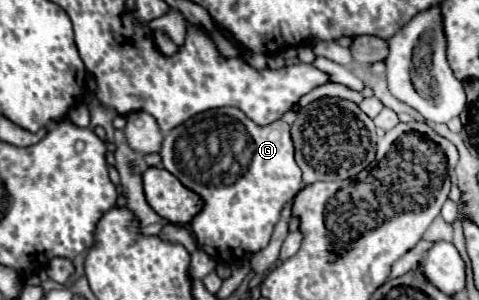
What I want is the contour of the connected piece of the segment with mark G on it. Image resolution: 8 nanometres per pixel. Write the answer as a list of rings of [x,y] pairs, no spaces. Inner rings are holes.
[[[235,107],[209,109],[177,125],[165,135],[159,155],[163,159],[163,167],[201,197],[203,207],[191,219],[189,229],[197,237],[199,249],[219,263],[233,263],[239,261],[245,251],[265,249],[283,205],[301,189],[301,169],[295,163],[295,147],[289,125],[285,121],[275,121],[259,127]]]

